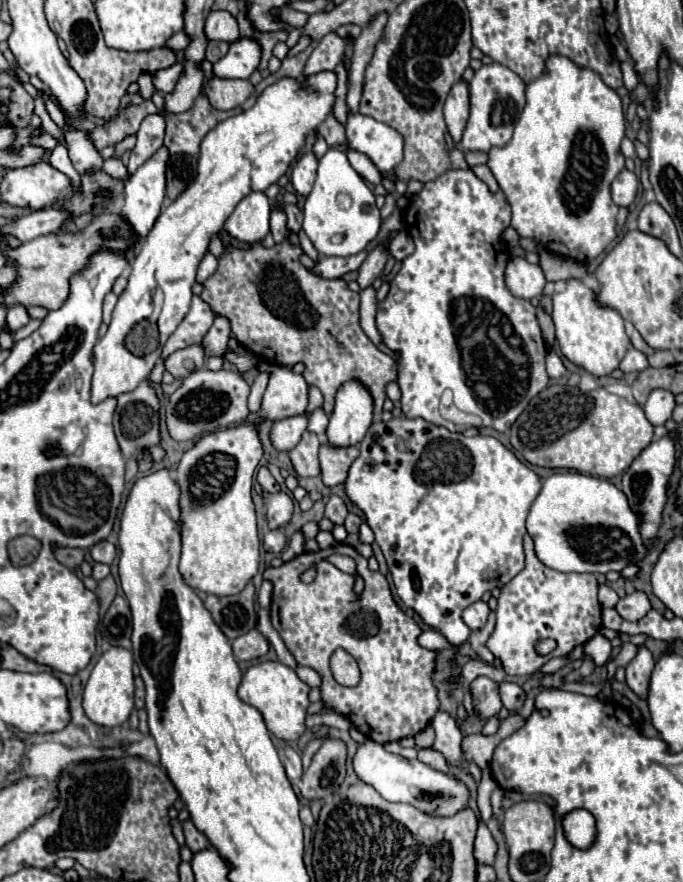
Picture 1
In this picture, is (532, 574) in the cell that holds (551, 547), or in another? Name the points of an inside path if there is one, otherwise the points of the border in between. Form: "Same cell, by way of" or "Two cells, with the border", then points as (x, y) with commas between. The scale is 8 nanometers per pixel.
Two cells, with the border (527, 533), (532, 537), (534, 552), (538, 560), (548, 566), (548, 568), (553, 568), (563, 573), (590, 573), (595, 575)

